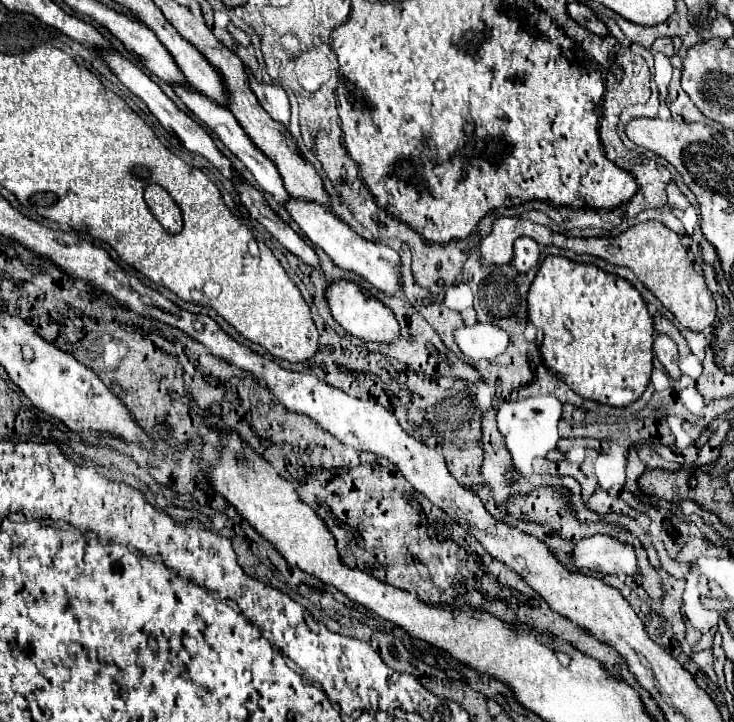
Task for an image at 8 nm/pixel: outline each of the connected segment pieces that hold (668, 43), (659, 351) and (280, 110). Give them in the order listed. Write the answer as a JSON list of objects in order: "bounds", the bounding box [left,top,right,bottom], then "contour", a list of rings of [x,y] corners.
[{"bounds":[652,36,674,56],"contour":[[[668,36],[658,38],[658,40],[652,44],[652,48],[658,50],[658,52],[662,52],[662,54],[666,54],[666,56],[672,56],[672,54],[674,54],[674,44],[672,44],[672,38],[668,38]]]},{"bounds":[654,334,680,378],"contour":[[[660,334],[654,340],[654,356],[662,362],[662,366],[666,368],[666,372],[672,378],[680,378],[680,368],[678,368],[678,348],[674,344],[674,340],[666,334]]]},{"bounds":[246,68,290,126],"contour":[[[246,68],[246,74],[248,74],[248,82],[250,82],[250,90],[254,92],[254,96],[258,98],[260,106],[276,120],[276,122],[282,122],[288,126],[288,120],[290,120],[290,104],[288,104],[288,94],[284,92],[282,86],[274,84],[274,86],[268,86],[264,82],[258,82],[254,78],[254,74],[250,72],[250,68]]]}]

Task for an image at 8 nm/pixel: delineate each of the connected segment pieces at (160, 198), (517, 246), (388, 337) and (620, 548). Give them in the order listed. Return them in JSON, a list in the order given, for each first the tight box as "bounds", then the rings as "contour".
[{"bounds":[144,184,184,234],"contour":[[[150,184],[144,190],[144,200],[150,208],[150,212],[156,216],[156,220],[164,226],[166,232],[170,234],[178,234],[184,226],[182,220],[182,212],[178,208],[178,204],[172,200],[172,196],[158,184]]]},{"bounds":[514,238,540,272],"contour":[[[518,238],[514,242],[514,268],[518,272],[528,272],[530,268],[534,268],[538,264],[540,258],[540,246],[536,240],[532,238]]]},{"bounds":[328,280,400,344],"contour":[[[340,280],[340,282],[334,282],[330,284],[328,288],[328,304],[330,304],[330,310],[332,310],[332,316],[334,320],[352,336],[364,340],[364,342],[382,342],[382,344],[392,344],[394,340],[398,340],[398,334],[400,334],[400,326],[394,318],[394,314],[382,304],[378,302],[374,296],[362,292],[358,288],[358,284],[354,282],[346,282],[346,280]]]},{"bounds":[574,534,638,576],"contour":[[[596,534],[576,542],[574,566],[602,574],[638,576],[638,558],[632,544],[606,534]]]}]

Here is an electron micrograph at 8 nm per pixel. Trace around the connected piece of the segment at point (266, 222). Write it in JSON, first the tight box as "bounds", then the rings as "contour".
{"bounds":[234,180,320,268],"contour":[[[246,180],[234,182],[234,188],[238,190],[240,200],[248,208],[250,216],[256,218],[288,252],[298,256],[304,264],[308,264],[312,268],[320,268],[320,260],[318,260],[316,252],[268,206],[268,202],[264,200],[262,192],[252,188]]]}

